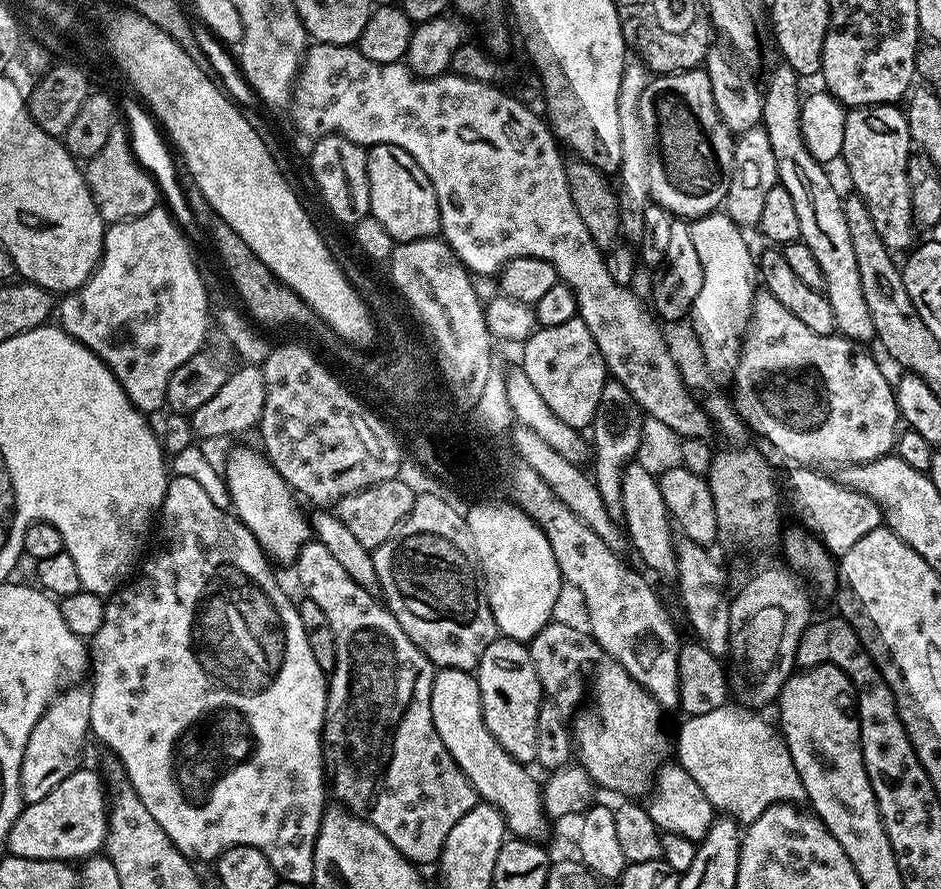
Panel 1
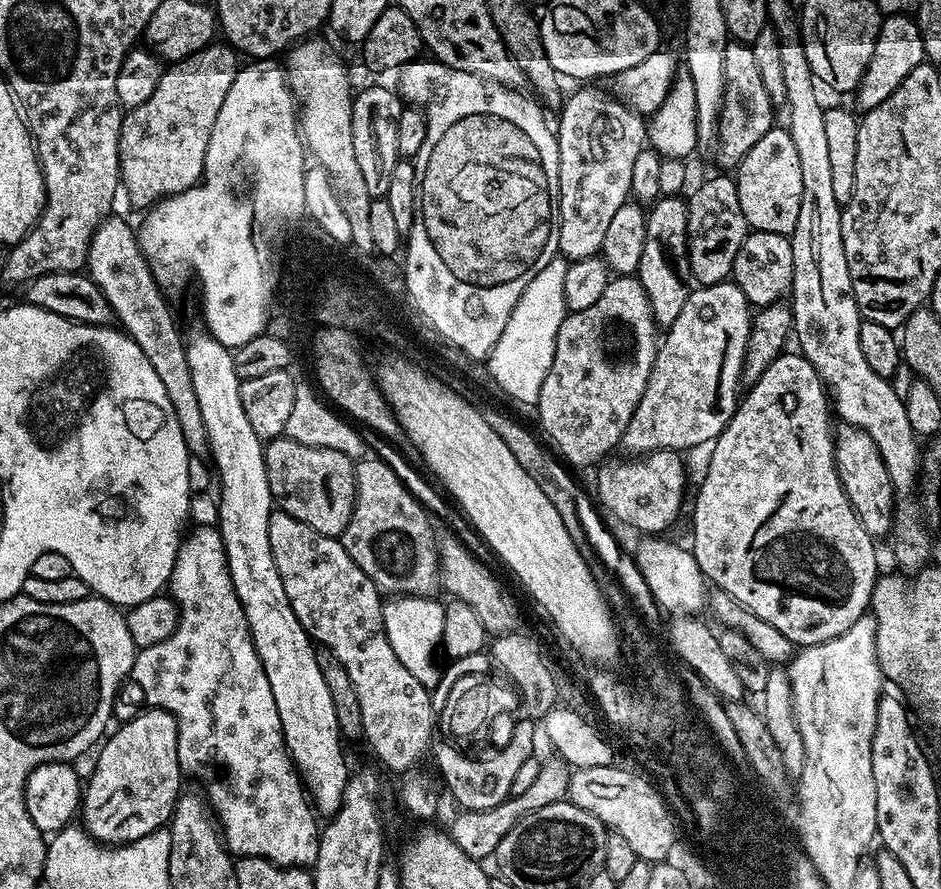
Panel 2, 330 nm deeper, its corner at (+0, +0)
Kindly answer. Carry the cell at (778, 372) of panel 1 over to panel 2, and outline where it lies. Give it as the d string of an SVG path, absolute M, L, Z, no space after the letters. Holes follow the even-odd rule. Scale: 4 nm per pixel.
M841 423L835 429L836 469L850 506L858 514L858 522L873 538L887 537L894 527L894 493L886 474L886 462L878 454L874 438L852 424Z

